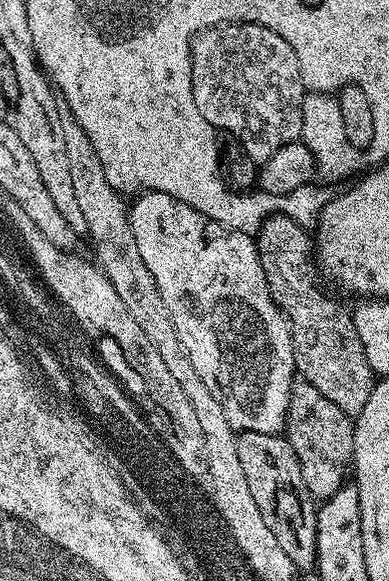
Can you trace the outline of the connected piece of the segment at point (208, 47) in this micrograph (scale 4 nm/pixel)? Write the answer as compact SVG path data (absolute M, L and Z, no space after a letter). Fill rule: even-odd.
M231 22L224 26L214 26L202 30L191 43L191 88L195 96L195 108L218 132L226 130L230 139L241 143L249 161L264 164L287 144L298 141L303 128L303 108L301 102L307 93L299 60L291 52L291 44L254 22Z

